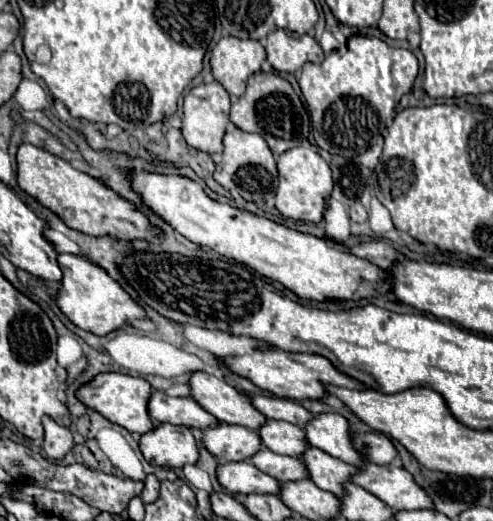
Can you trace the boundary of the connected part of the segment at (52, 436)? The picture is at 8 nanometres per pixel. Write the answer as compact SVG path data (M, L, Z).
M43 416L43 428L45 428L43 450L47 452L49 458L61 460L73 448L71 430L65 426L59 426L51 416Z

